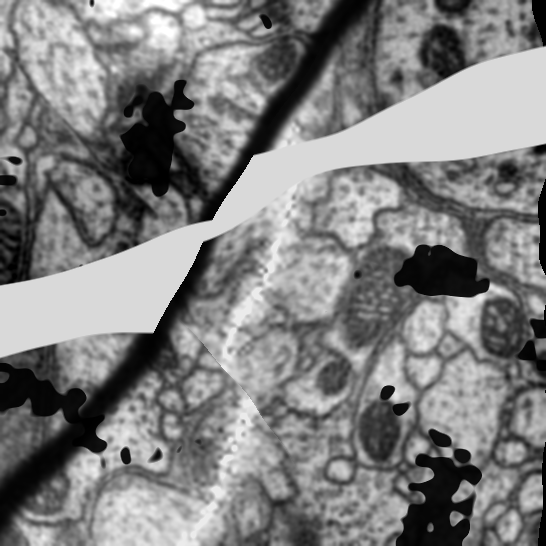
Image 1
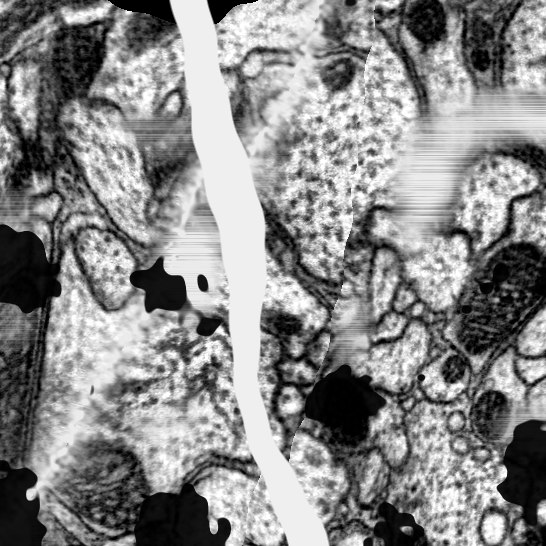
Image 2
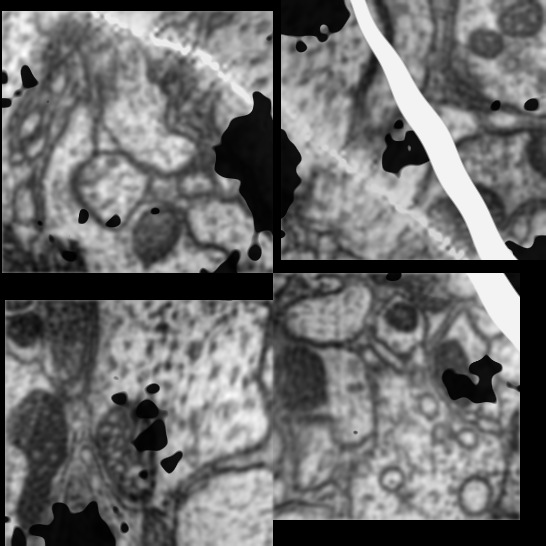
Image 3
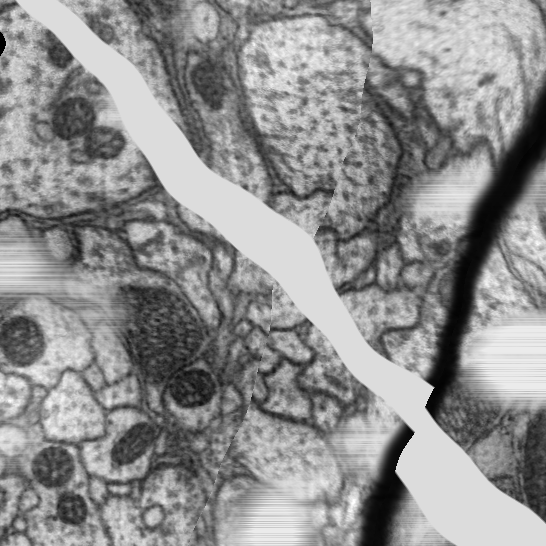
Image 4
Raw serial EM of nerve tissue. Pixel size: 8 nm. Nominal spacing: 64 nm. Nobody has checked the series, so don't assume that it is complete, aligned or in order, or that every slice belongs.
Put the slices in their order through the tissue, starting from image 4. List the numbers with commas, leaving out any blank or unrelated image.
4, 3, 2, 1

